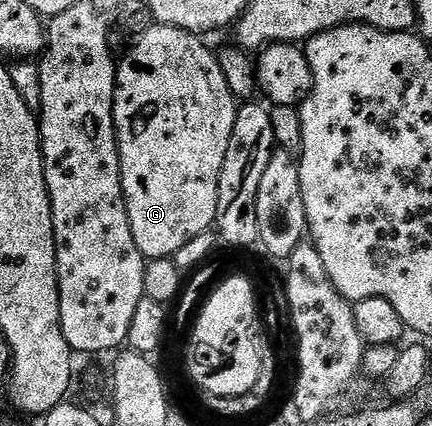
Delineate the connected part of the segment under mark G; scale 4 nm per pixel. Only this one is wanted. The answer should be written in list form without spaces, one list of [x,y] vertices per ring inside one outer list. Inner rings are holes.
[[[154,24],[146,34],[140,35],[137,42],[129,50],[129,55],[120,59],[117,67],[117,91],[113,101],[113,123],[117,129],[117,147],[119,148],[119,164],[121,165],[121,183],[123,196],[127,204],[127,216],[131,220],[131,236],[135,236],[135,244],[139,252],[147,260],[151,258],[172,258],[187,240],[195,240],[195,236],[210,233],[217,220],[219,204],[219,176],[223,172],[223,160],[227,160],[227,144],[231,144],[231,128],[235,128],[238,99],[233,97],[233,89],[227,84],[227,76],[223,76],[223,68],[219,68],[216,53],[201,43],[202,39],[190,30],[180,30],[174,26]]]

